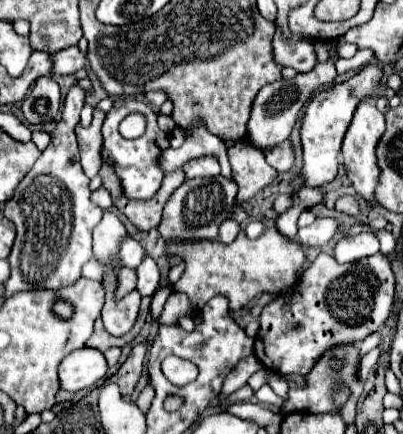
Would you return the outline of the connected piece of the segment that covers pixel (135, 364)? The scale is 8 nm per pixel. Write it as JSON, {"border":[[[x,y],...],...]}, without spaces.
{"border":[[[142,342],[142,344],[136,344],[130,352],[130,356],[126,358],[126,362],[120,366],[120,370],[108,378],[108,382],[116,382],[122,390],[124,390],[124,396],[132,394],[140,376],[142,376],[142,364],[144,364],[144,356],[146,356],[146,350],[148,350],[148,342]]]}

